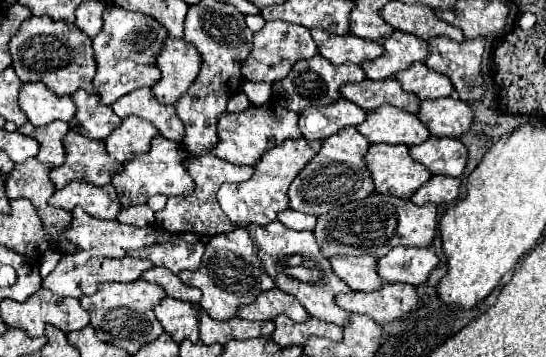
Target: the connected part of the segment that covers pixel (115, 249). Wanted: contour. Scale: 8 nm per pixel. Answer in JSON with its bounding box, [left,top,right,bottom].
[65,207,171,259]

